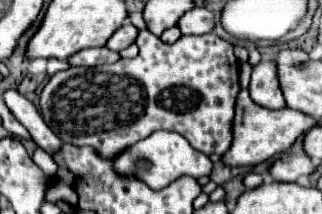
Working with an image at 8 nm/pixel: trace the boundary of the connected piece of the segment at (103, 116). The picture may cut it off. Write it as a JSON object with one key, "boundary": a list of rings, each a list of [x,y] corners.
{"boundary":[[[140,31],[136,45],[140,47],[138,57],[120,59],[112,65],[100,67],[70,67],[50,77],[48,85],[40,95],[40,111],[50,129],[72,145],[94,145],[100,153],[114,153],[114,149],[126,149],[138,143],[142,137],[164,129],[176,131],[190,141],[190,145],[206,155],[222,155],[232,145],[232,121],[238,85],[238,59],[232,45],[214,33],[200,37],[182,37],[168,45],[150,31]]]}

